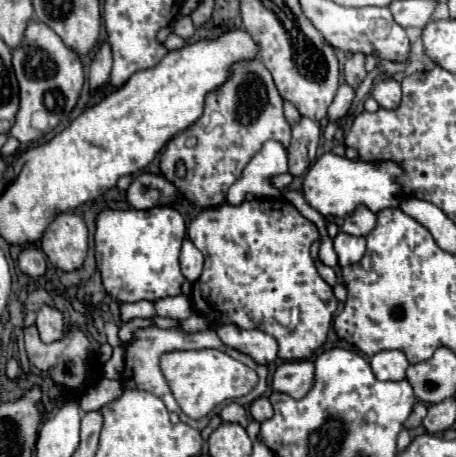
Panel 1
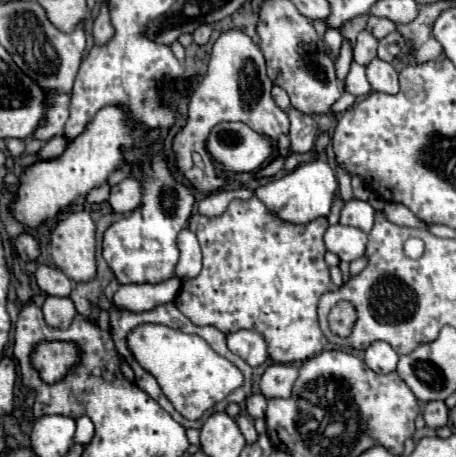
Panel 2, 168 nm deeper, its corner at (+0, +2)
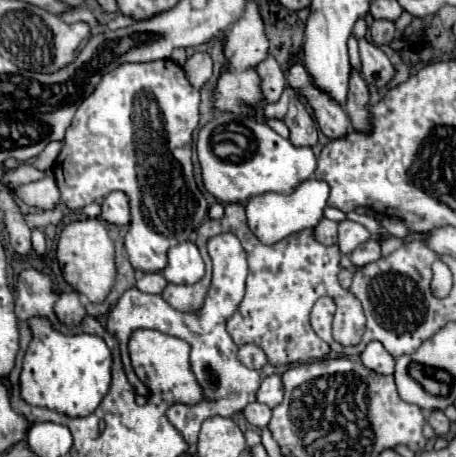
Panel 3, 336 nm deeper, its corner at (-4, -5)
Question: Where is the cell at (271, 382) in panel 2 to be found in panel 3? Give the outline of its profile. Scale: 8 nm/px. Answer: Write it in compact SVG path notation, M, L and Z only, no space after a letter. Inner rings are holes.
M270 375L262 381L256 399L264 405L268 405L270 409L280 405L284 399L284 385L282 385L282 377L280 375Z

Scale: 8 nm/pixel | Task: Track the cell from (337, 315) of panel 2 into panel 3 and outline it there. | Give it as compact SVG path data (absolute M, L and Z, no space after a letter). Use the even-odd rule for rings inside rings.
M226 203L226 213L222 219L212 221L206 219L198 227L198 239L196 245L202 253L202 259L206 263L206 275L194 283L194 285L168 285L162 293L164 301L170 303L174 309L182 313L198 313L204 305L204 297L210 287L212 271L210 271L210 255L206 251L206 243L210 237L220 233L232 233L242 241L242 247L248 257L248 279L246 279L246 293L242 303L238 305L236 313L228 319L226 329L236 345L244 343L256 343L264 349L270 365L294 365L294 363L306 363L306 361L320 361L330 353L328 343L324 343L314 329L310 327L310 309L316 303L318 297L328 295L336 301L336 315L334 315L334 339L348 347L358 345L366 327L366 317L360 305L360 301L348 291L342 289L338 283L338 261L342 257L340 249L336 245L326 247L316 241L314 231L298 231L296 235L288 235L286 239L264 245L258 241L258 237L248 229L246 213L242 203ZM294 261L306 261L310 265L300 265L294 269ZM274 289L274 291L272 291ZM254 327L254 329L252 329Z

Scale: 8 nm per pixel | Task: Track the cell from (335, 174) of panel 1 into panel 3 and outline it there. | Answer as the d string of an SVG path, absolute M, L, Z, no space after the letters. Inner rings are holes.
M306 179L300 183L292 193L268 193L268 195L256 195L248 199L246 211L248 211L248 227L252 227L252 233L262 243L276 243L284 239L286 235L298 233L302 229L314 229L320 219L324 217L324 209L328 203L330 187L326 181L320 179Z

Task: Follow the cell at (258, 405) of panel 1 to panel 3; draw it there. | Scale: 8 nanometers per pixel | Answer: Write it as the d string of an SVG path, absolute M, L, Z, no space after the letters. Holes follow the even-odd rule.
M250 403L248 407L244 407L244 417L248 419L248 423L252 423L254 427L264 429L270 423L270 407L264 403Z

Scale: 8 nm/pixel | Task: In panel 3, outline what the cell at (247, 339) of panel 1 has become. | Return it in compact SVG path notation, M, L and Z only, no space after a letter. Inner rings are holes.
M242 345L238 349L238 359L246 365L246 367L252 367L252 369L262 369L268 359L266 359L266 353L258 347L258 345Z

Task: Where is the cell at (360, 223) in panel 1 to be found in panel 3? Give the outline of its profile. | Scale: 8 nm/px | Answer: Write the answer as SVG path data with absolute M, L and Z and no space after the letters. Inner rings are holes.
M344 219L340 223L340 227L338 227L338 247L340 247L340 251L344 255L354 251L360 243L368 241L370 237L372 235L370 235L370 231L364 225L360 225L356 221L350 221L350 219Z

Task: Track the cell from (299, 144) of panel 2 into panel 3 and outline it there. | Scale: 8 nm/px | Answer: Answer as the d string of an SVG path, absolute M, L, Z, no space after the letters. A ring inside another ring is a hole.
M286 87L280 101L264 105L266 117L284 121L290 129L290 143L294 147L314 147L318 143L318 129L306 107L300 103L296 91Z

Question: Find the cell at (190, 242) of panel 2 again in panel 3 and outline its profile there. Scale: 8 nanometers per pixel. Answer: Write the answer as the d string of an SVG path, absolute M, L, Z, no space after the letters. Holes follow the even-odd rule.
M182 241L168 251L168 267L162 271L168 283L192 285L204 277L204 261L192 241Z

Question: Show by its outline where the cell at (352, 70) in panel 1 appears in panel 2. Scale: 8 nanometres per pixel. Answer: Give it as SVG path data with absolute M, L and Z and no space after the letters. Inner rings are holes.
M362 30L354 46L354 62L366 66L372 58L376 58L376 48L378 48L378 40L374 38L374 34L370 30Z

